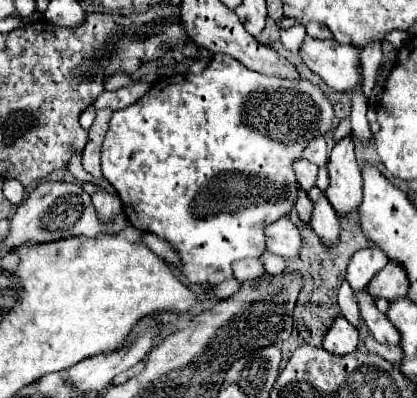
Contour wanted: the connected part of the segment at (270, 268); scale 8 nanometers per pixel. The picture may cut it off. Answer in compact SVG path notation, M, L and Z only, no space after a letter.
M265 251L261 257L259 257L261 263L265 263L265 273L271 273L271 275L281 275L285 271L285 261L279 259L277 255L271 255L269 251Z

